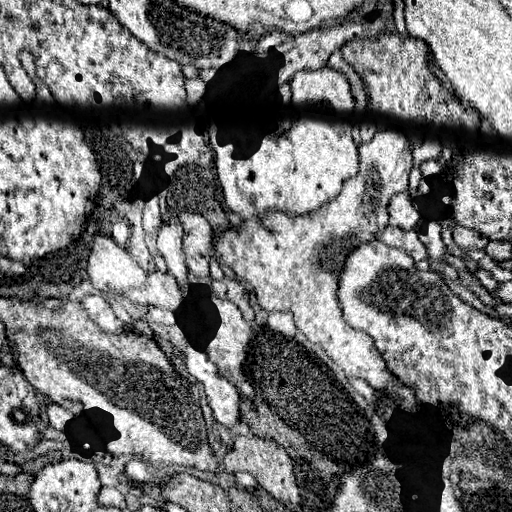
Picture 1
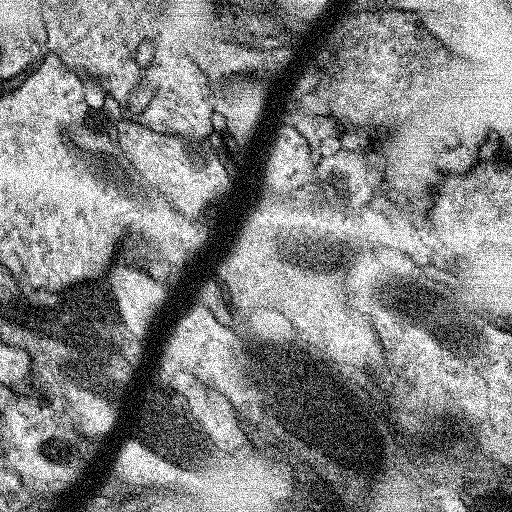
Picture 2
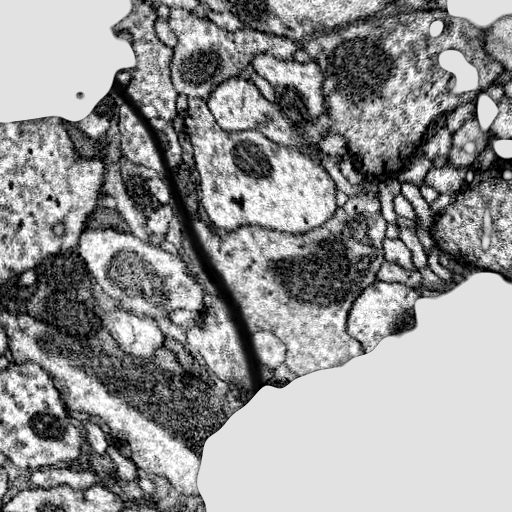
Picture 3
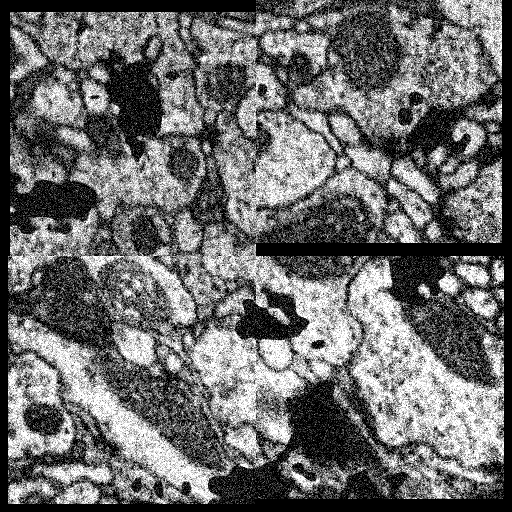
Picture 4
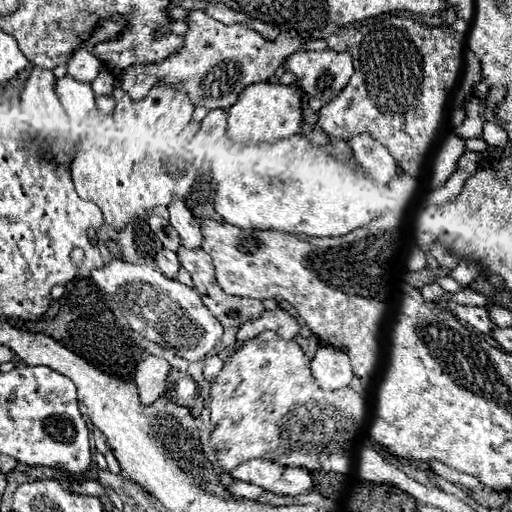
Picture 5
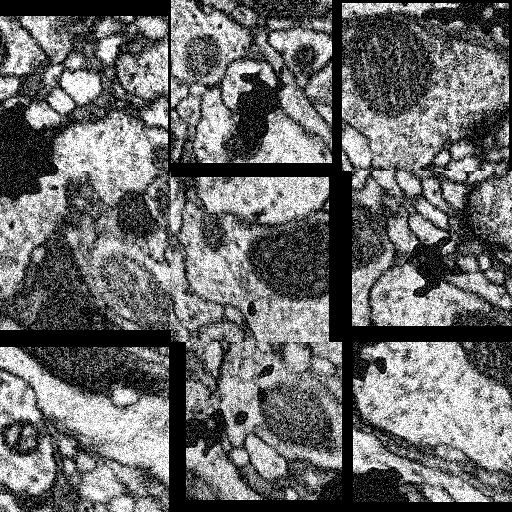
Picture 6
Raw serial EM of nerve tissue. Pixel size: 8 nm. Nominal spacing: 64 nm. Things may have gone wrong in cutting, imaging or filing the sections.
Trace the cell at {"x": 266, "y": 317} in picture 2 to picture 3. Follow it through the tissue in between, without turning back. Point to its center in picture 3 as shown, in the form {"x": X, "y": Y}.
{"x": 264, "y": 347}

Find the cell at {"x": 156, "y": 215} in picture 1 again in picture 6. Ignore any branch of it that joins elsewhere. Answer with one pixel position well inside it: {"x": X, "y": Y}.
{"x": 158, "y": 239}

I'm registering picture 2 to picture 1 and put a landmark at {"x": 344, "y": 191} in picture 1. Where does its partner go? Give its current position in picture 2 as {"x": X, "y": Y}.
{"x": 301, "y": 195}

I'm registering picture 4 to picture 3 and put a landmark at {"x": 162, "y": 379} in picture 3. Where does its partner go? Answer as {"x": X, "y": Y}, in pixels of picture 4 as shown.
{"x": 148, "y": 378}

